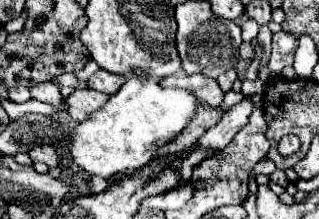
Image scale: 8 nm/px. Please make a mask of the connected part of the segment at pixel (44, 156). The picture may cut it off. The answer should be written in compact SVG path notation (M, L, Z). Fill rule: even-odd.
M35 146L33 150L29 150L29 156L31 156L33 162L43 162L49 168L55 168L59 164L57 152L51 146Z

